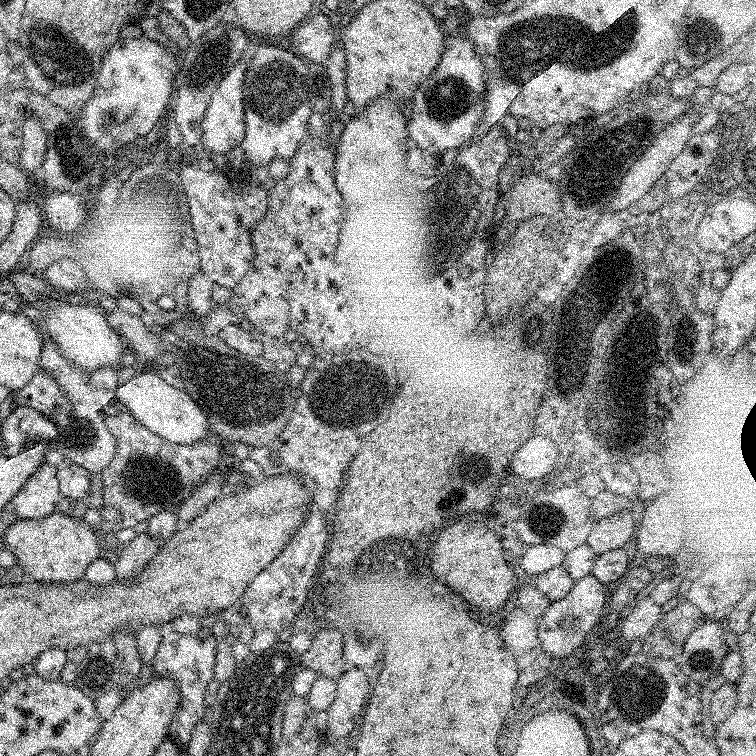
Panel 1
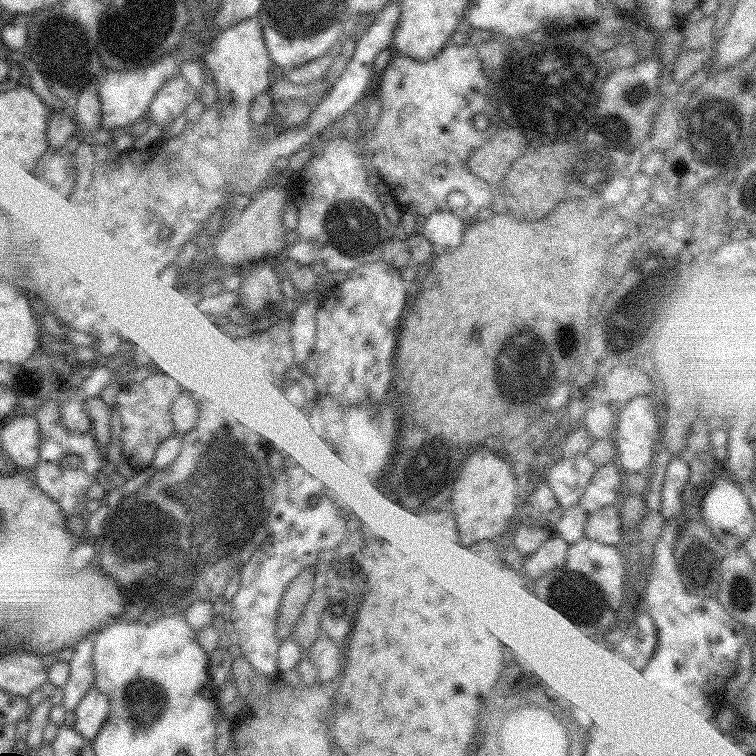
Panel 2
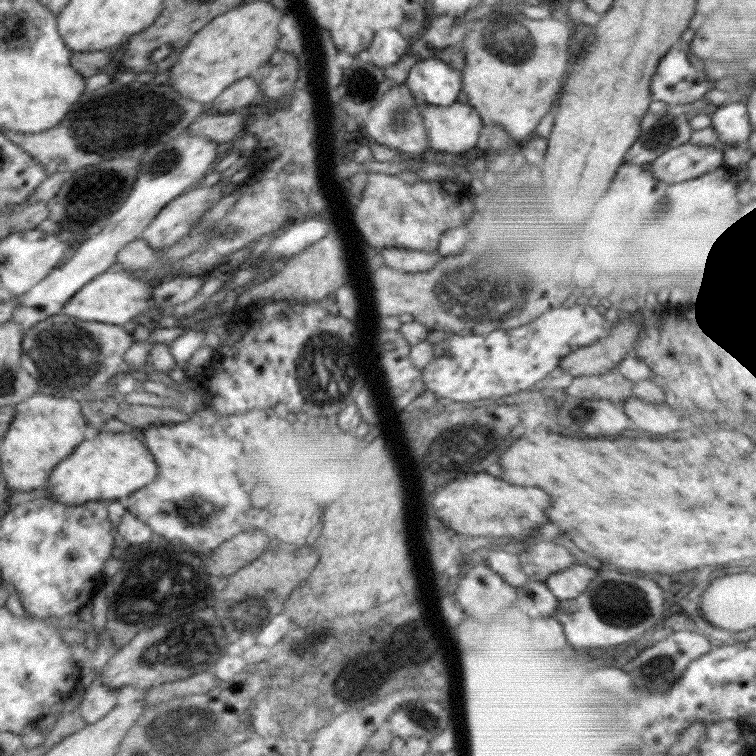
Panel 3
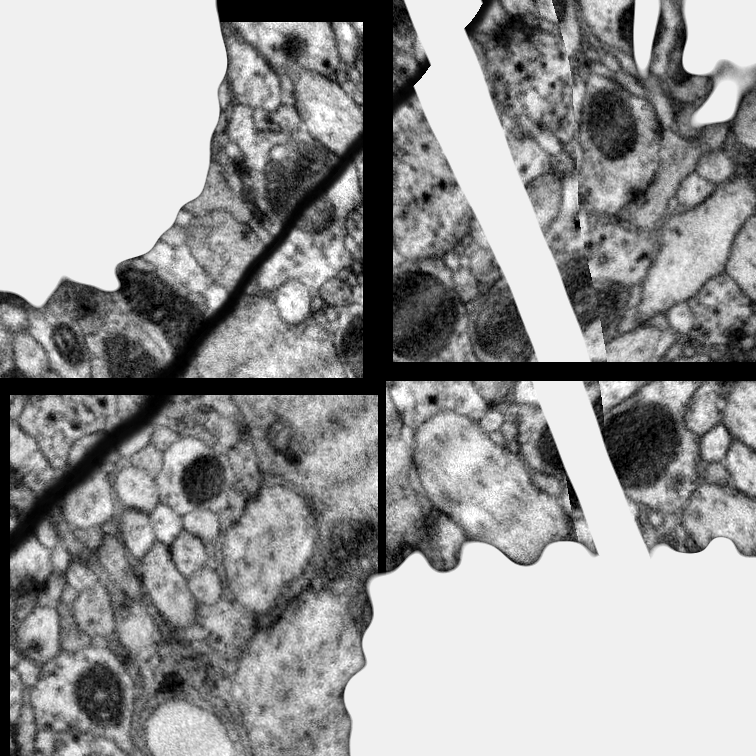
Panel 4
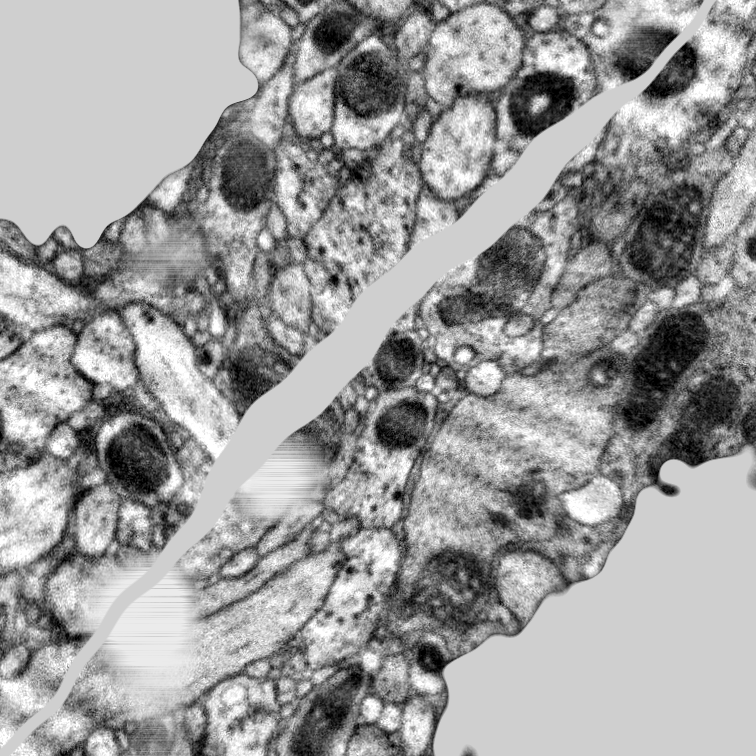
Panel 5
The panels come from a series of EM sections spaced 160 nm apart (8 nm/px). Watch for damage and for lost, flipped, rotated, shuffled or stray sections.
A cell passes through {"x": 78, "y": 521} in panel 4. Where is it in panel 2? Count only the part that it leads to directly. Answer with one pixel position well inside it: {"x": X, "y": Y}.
{"x": 638, "y": 430}

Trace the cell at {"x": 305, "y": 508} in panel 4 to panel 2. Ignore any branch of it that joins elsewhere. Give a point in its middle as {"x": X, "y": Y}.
{"x": 484, "y": 493}

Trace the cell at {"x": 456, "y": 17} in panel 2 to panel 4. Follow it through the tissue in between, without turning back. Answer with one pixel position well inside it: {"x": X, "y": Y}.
{"x": 336, "y": 121}

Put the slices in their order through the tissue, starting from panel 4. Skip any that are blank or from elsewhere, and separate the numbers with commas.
4, 1, 5, 3, 2

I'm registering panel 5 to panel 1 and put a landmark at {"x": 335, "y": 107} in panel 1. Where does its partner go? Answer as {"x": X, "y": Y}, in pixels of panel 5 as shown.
{"x": 422, "y": 109}

